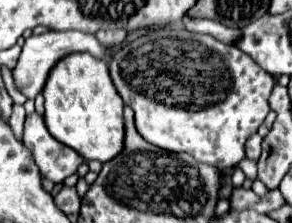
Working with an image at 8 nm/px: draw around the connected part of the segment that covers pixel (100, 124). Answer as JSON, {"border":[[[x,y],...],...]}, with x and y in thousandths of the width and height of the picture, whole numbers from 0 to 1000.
{"border":[[[240,242],[240,251],[212,260],[164,341],[164,368],[151,386],[151,439],[158,439],[151,538],[158,538],[171,601],[199,637],[260,673],[295,726],[336,717],[356,735],[356,726],[377,726],[384,709],[397,709],[425,673],[425,520],[418,520],[425,457],[397,422],[397,395],[377,359],[363,278],[349,278],[308,242]]]}

